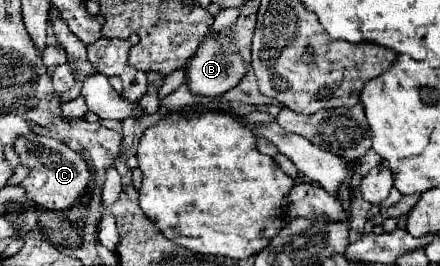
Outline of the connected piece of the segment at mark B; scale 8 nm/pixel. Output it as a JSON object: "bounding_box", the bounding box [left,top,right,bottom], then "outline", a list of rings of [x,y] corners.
{"bounding_box":[185,36,247,98],"outline":[[[203,36],[195,54],[187,60],[185,74],[187,74],[189,90],[197,96],[209,96],[209,98],[215,98],[225,94],[227,90],[233,90],[247,74],[247,66],[237,52],[239,48],[233,42],[223,42],[221,46],[221,42],[213,42],[213,36]]]}

